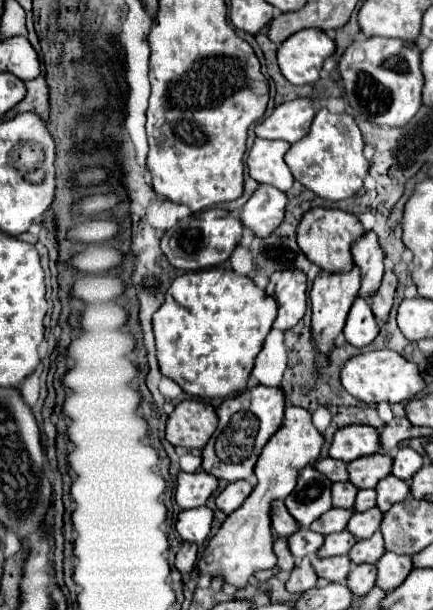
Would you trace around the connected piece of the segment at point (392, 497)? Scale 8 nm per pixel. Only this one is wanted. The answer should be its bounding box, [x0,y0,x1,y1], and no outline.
[375,475,409,513]

